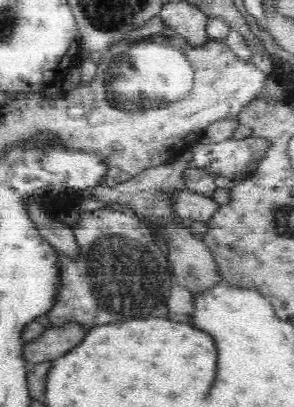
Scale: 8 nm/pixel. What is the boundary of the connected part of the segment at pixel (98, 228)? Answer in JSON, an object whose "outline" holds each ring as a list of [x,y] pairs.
{"outline":[[[104,207],[94,211],[84,212],[80,214],[80,219],[77,223],[71,225],[74,232],[78,247],[79,256],[76,261],[70,259],[64,254],[58,253],[58,259],[60,261],[60,289],[57,293],[55,304],[50,308],[49,312],[46,312],[46,327],[62,327],[66,324],[81,323],[87,325],[87,327],[94,327],[94,325],[104,325],[104,323],[122,323],[122,321],[128,321],[128,319],[142,319],[142,317],[164,317],[166,315],[167,307],[166,301],[168,301],[168,295],[170,295],[171,283],[173,282],[173,274],[171,265],[167,258],[162,254],[162,251],[154,242],[154,234],[151,229],[146,226],[144,220],[135,216],[135,212],[129,210],[128,213],[117,210],[105,210]]]}

